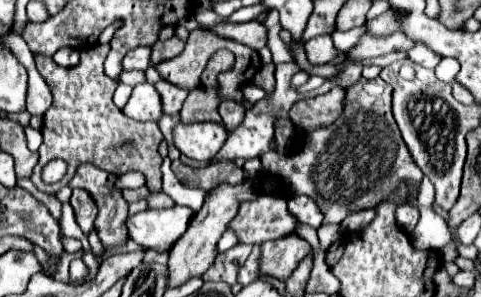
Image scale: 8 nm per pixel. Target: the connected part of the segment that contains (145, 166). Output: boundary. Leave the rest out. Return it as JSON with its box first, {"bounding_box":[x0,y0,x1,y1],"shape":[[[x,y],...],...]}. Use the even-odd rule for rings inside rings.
{"bounding_box":[32,42,162,194],"shape":[[[98,42],[82,52],[82,60],[74,68],[62,68],[50,56],[34,58],[38,72],[46,80],[46,84],[50,84],[54,98],[52,106],[44,114],[44,126],[42,126],[44,144],[40,146],[40,160],[32,174],[32,182],[38,186],[38,190],[46,194],[56,194],[62,186],[66,186],[74,170],[82,162],[94,164],[110,174],[124,174],[130,170],[138,170],[146,176],[146,188],[152,194],[162,192],[162,174],[160,174],[162,158],[158,154],[162,132],[156,122],[134,122],[132,118],[126,118],[120,112],[120,108],[114,106],[112,94],[118,82],[106,78],[104,74],[102,64],[106,56],[108,56],[108,44]],[[52,158],[62,158],[68,164],[68,170],[60,182],[46,184],[42,180],[42,168]]]}

